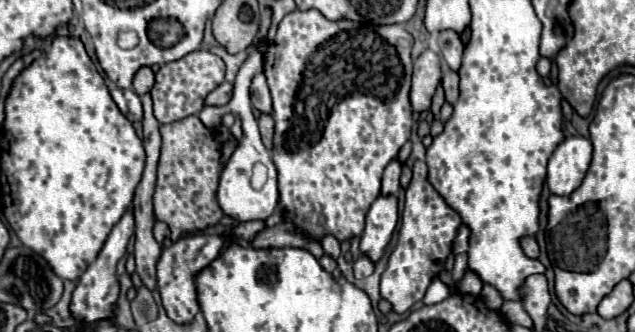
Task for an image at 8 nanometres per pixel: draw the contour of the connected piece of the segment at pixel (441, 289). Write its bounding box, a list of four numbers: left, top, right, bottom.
[423,277,455,305]

